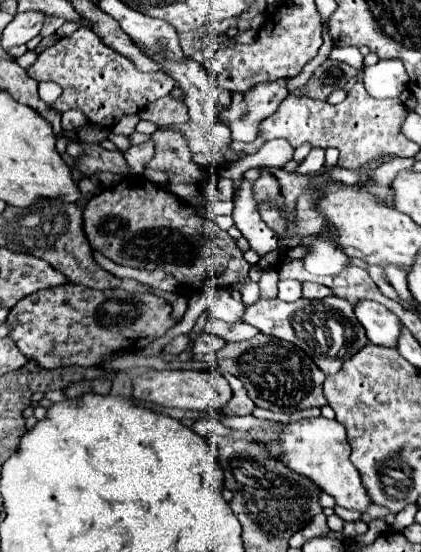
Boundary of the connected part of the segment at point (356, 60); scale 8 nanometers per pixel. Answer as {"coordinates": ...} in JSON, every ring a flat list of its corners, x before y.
{"coordinates":[[333,48,329,58,333,60,339,60,339,62,345,62,353,68,359,68,359,72,363,72,363,54,357,50,357,48]]}

